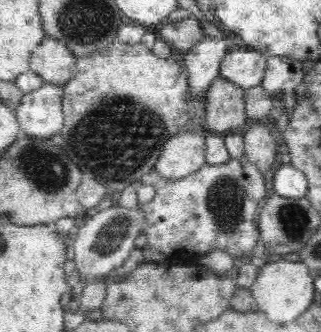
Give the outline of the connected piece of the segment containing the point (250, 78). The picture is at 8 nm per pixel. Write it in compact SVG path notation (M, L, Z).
M236 44L222 58L220 77L242 86L243 89L253 88L262 84L266 68L265 55Z

